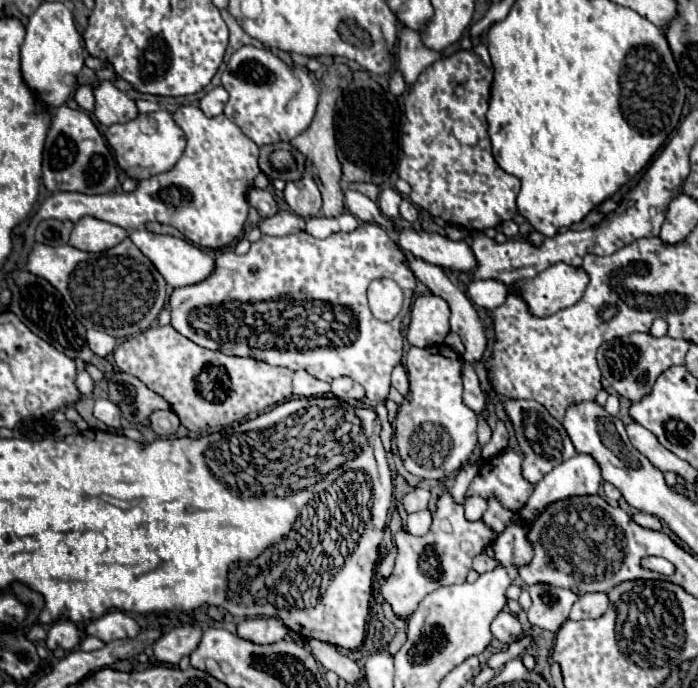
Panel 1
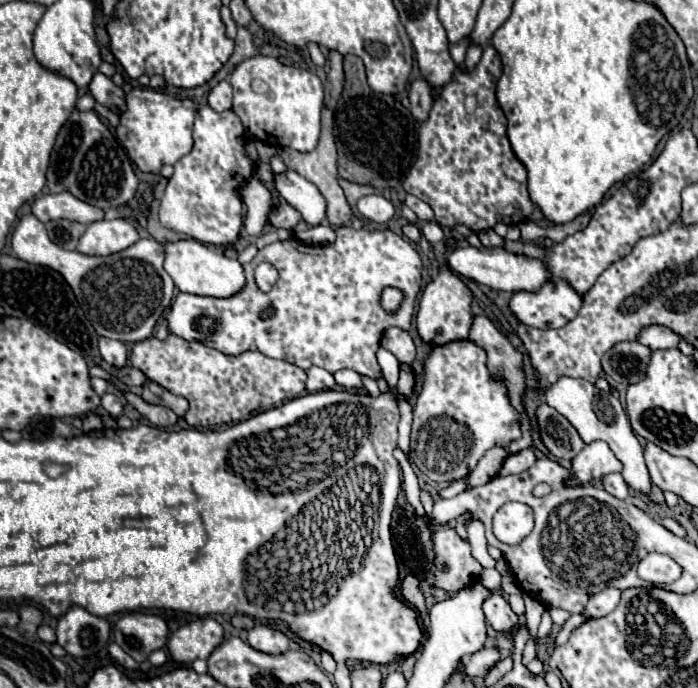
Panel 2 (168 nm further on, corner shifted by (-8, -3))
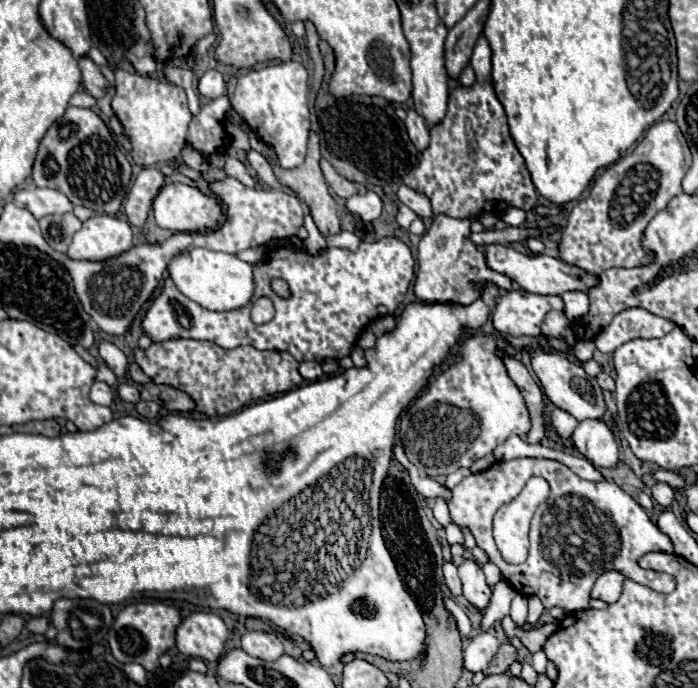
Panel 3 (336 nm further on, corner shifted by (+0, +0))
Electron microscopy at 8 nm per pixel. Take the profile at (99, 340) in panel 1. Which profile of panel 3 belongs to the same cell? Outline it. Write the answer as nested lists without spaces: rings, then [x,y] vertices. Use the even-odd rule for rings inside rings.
[[[100,341],[98,343],[98,353],[102,357],[102,361],[114,371],[116,377],[124,377],[126,369],[128,369],[128,359],[126,355],[110,341]]]

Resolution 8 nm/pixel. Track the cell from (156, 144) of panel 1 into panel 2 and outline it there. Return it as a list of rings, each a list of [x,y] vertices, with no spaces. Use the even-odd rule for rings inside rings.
[[[134,86],[126,94],[126,110],[120,114],[120,126],[116,136],[126,148],[130,160],[142,172],[160,172],[164,164],[174,164],[192,150],[192,124],[196,118],[196,106],[190,98],[176,98],[160,90]]]

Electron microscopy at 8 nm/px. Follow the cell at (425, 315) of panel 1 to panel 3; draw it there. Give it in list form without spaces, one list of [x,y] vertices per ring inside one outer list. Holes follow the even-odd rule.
[[[446,215],[434,217],[430,229],[422,235],[418,243],[418,275],[414,283],[416,299],[422,303],[474,303],[486,283],[494,283],[500,289],[510,289],[512,281],[486,267],[484,255],[470,241],[470,219],[452,219]]]

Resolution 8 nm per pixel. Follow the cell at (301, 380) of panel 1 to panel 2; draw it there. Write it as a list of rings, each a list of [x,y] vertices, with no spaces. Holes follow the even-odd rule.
[[[312,366],[310,370],[306,370],[308,374],[308,382],[306,382],[306,390],[308,392],[320,392],[320,390],[334,390],[338,388],[336,382],[334,382],[334,376],[320,368],[320,366]]]

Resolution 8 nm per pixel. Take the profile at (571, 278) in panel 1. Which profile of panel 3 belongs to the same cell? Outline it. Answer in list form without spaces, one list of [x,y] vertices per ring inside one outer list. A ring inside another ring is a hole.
[[[508,291],[500,297],[492,321],[494,327],[508,335],[540,337],[540,327],[550,311],[564,311],[564,301],[558,295],[532,295],[526,291]]]

